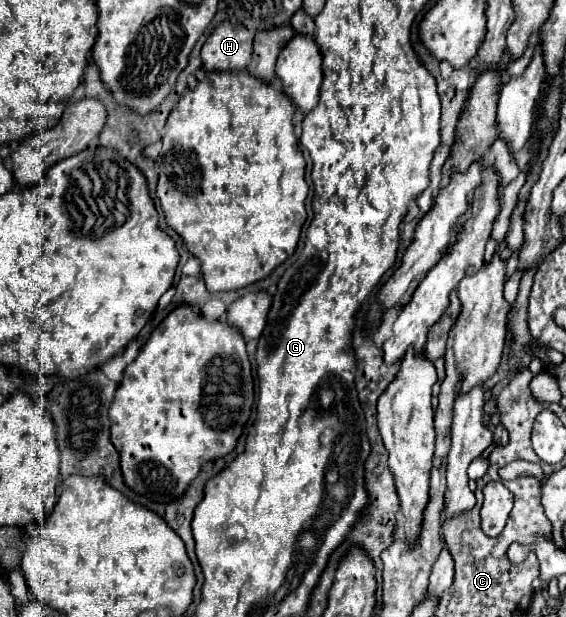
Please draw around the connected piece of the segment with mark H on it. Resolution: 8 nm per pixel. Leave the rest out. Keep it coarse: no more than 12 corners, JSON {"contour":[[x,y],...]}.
{"contour":[[224,20],[202,46],[206,70],[244,70],[254,34]]}

